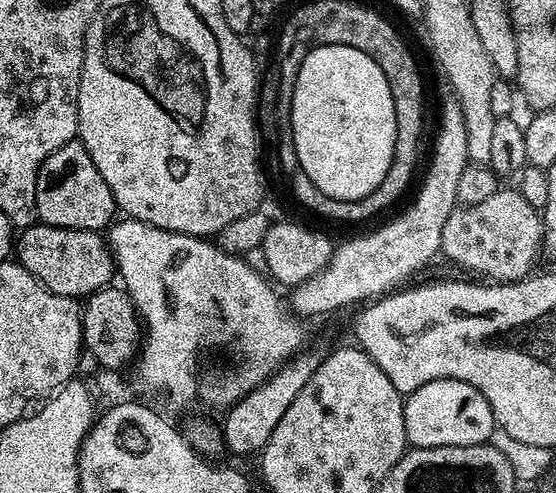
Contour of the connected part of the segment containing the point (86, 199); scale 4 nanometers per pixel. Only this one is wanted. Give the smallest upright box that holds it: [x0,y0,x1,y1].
[35,140,117,231]

